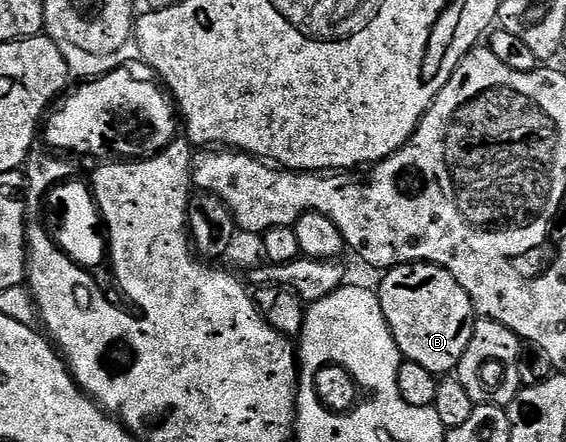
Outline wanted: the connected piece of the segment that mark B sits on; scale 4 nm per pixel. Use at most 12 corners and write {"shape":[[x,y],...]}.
{"shape":[[393,266],[378,289],[401,355],[448,376],[474,307],[450,272]]}

